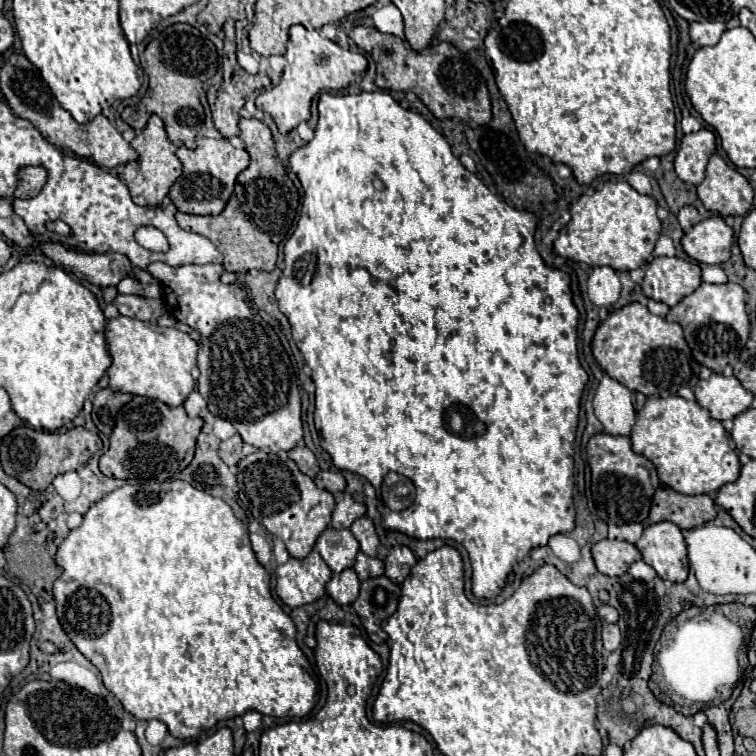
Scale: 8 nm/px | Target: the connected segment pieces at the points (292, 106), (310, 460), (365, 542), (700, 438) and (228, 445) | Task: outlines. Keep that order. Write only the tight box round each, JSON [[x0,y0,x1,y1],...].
[[257,26,367,134],[289,444,319,478],[351,516,379,556],[631,396,741,494],[219,434,243,466]]

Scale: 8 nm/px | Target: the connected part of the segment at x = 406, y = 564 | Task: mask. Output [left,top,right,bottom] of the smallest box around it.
[385,546,417,584]

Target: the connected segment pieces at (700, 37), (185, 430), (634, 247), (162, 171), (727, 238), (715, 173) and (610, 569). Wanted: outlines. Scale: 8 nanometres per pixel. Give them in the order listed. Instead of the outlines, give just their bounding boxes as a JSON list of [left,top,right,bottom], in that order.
[[689,22,723,46],[99,396,204,482],[553,180,661,270],[125,116,181,208],[681,216,733,264],[697,154,753,216],[591,538,641,576]]

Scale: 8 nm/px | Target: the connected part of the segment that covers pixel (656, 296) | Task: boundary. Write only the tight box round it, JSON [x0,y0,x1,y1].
[641,256,701,306]

